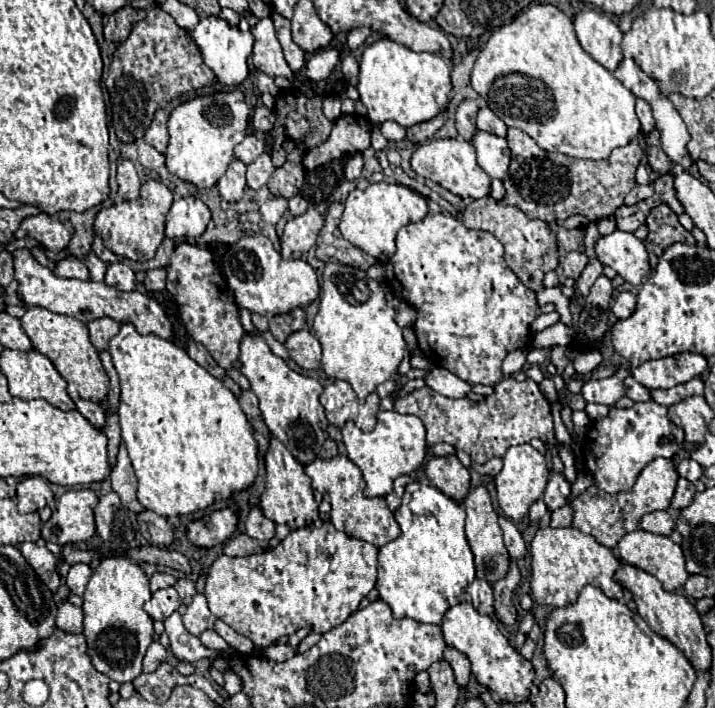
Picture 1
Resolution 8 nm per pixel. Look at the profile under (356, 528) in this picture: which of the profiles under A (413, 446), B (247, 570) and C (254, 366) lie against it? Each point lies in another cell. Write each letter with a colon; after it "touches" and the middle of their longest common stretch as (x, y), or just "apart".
A: touches (363, 478)
B: touches (352, 535)
C: touches (311, 461)

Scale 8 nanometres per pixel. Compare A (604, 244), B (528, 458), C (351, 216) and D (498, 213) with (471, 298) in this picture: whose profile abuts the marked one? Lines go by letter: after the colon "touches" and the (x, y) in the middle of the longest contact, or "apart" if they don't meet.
A: apart
B: apart
C: touches (398, 232)
D: touches (503, 254)

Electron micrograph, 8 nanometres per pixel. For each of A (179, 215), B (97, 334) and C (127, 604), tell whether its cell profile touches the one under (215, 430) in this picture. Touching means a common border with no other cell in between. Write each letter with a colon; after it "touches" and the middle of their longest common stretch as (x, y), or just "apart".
A: apart
B: touches (112, 336)
C: apart

